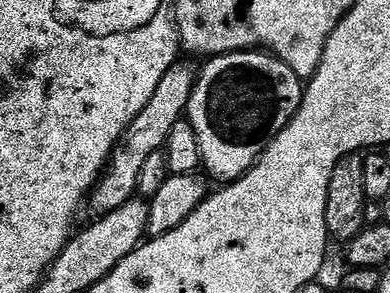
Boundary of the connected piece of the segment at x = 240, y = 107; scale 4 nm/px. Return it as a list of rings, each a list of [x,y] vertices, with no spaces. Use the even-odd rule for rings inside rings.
[[[265,50],[229,52],[225,56],[206,59],[202,64],[205,65],[200,65],[193,93],[189,96],[187,119],[199,140],[204,175],[224,186],[243,178],[243,174],[256,166],[257,159],[269,149],[269,143],[292,122],[305,97],[305,89],[295,70]]]

